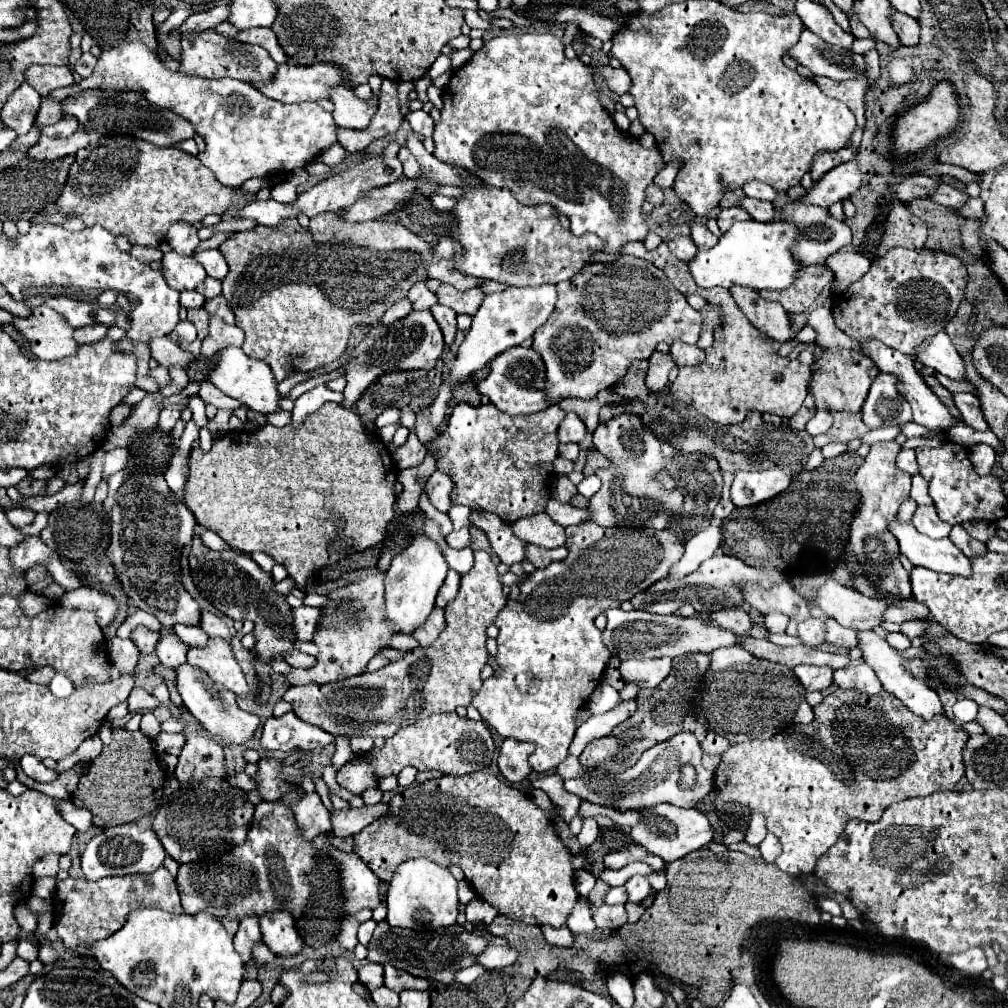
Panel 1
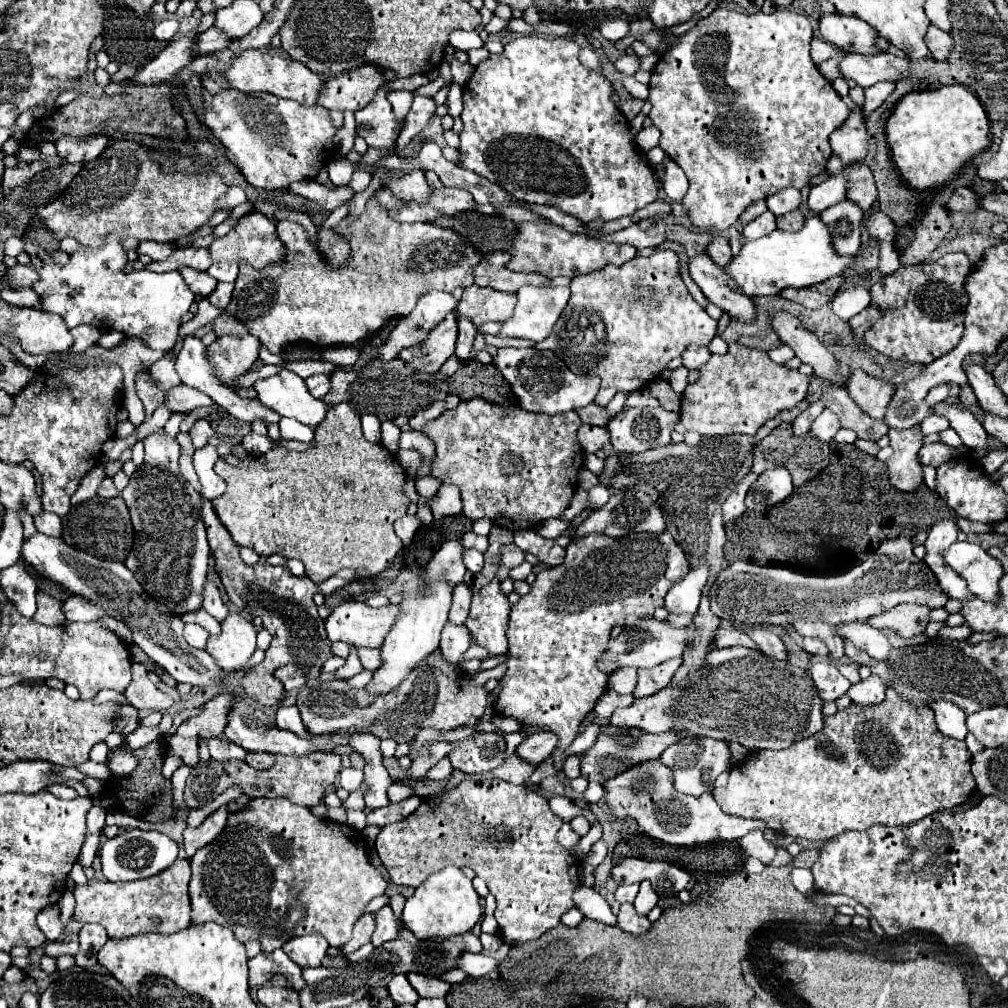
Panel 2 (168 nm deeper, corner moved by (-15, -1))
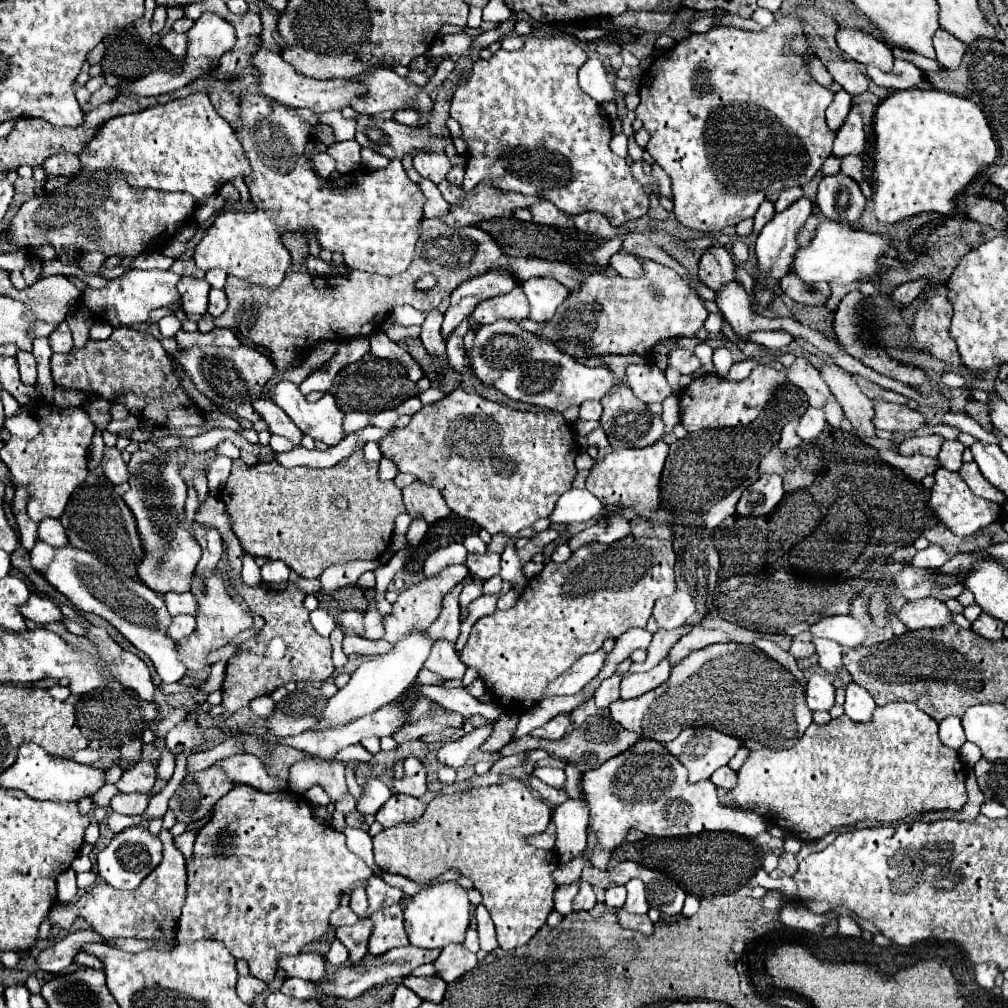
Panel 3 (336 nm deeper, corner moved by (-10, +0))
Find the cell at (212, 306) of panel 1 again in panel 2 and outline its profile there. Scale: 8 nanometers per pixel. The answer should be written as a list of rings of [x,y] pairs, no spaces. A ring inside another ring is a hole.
[[[223,311],[217,321],[215,321],[215,333],[217,335],[225,335],[225,333],[237,333],[237,335],[247,335],[247,327],[235,319],[233,315],[229,315],[227,311]]]

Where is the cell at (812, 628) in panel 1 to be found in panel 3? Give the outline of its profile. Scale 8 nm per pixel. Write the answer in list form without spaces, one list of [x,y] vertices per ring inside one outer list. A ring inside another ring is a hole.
[[[794,640],[790,650],[788,650],[794,658],[808,658],[812,656],[816,650],[814,650],[814,644],[812,642],[802,642],[802,640]]]

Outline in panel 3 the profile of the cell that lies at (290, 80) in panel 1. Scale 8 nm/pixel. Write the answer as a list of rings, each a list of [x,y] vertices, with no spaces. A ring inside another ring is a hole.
[[[374,68],[368,78],[364,78],[364,84],[368,86],[368,92],[352,102],[352,108],[358,114],[416,108],[416,94],[420,88],[390,68]]]

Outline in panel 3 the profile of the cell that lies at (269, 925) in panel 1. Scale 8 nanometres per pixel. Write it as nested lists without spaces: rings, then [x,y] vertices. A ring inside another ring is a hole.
[[[316,952],[296,954],[280,960],[280,968],[286,970],[286,976],[298,976],[310,982],[326,980],[326,960]]]

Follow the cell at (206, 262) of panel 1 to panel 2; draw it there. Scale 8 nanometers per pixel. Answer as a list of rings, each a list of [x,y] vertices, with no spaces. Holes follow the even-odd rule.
[[[235,261],[211,263],[211,267],[207,269],[207,273],[211,277],[215,277],[217,281],[235,281],[237,279],[237,271],[239,271],[239,263],[235,263]]]

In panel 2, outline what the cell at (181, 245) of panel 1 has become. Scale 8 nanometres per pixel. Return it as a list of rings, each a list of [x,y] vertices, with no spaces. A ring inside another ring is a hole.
[[[183,247],[183,249],[175,249],[169,259],[165,261],[153,261],[147,265],[147,269],[151,271],[173,271],[179,267],[193,267],[199,271],[207,271],[207,267],[211,265],[211,255],[209,249],[197,249],[197,247]]]

